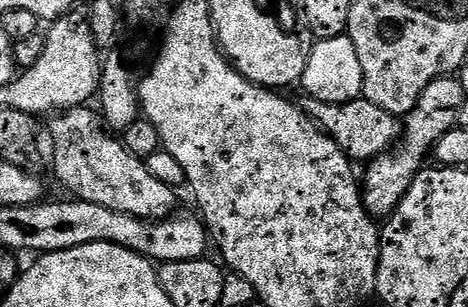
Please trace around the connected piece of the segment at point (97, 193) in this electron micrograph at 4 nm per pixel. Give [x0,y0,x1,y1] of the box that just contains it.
[51,106,178,220]

